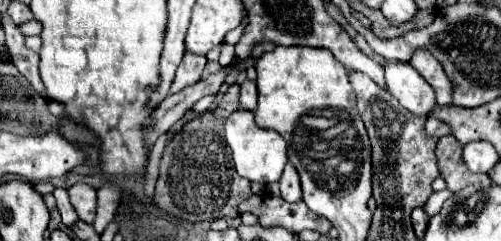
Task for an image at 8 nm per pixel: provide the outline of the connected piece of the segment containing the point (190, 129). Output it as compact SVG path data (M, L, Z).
M231 85L215 109L197 115L193 121L185 123L181 131L165 145L163 163L157 183L157 195L153 203L167 213L173 213L191 223L215 221L219 217L237 217L239 203L251 195L249 181L237 177L233 161L229 157L229 145L225 145L223 123L239 109L239 85Z

